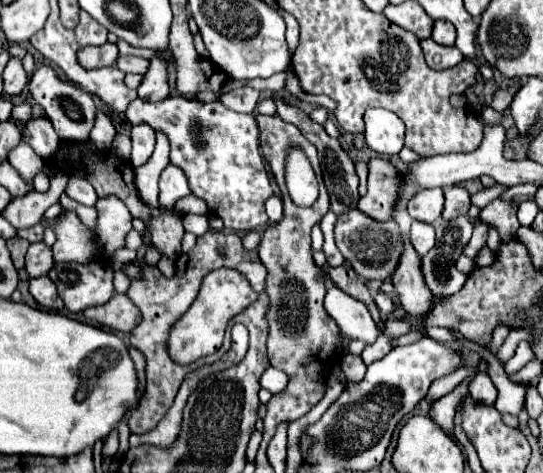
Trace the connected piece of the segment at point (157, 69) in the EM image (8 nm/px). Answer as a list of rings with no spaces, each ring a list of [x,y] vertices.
[[[152,58],[150,68],[138,86],[138,98],[158,102],[168,96],[168,64],[162,58]]]

